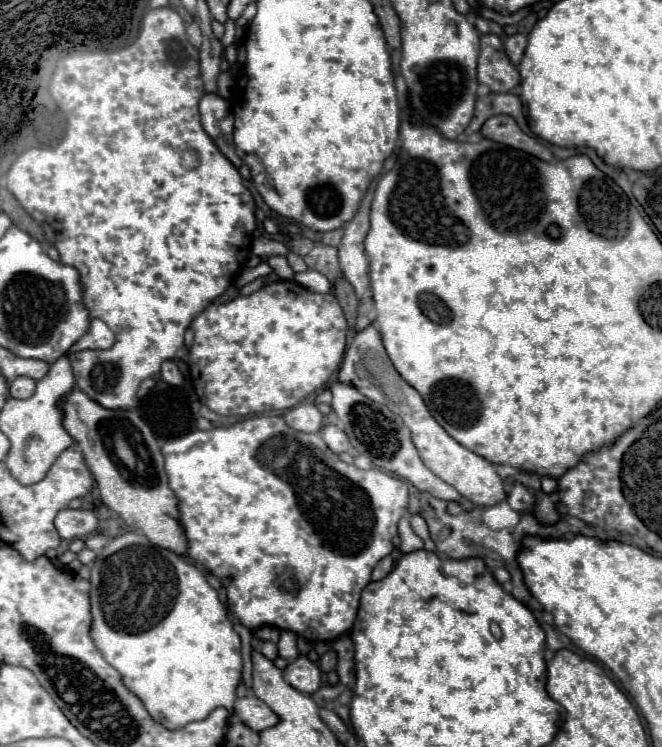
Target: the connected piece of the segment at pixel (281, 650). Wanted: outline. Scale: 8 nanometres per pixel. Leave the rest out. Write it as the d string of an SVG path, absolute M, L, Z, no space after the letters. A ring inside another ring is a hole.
M282 631L280 633L280 641L276 643L278 645L278 655L292 661L294 659L294 635L290 631Z

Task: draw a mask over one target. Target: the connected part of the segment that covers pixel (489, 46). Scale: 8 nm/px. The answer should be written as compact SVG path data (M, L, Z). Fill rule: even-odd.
M492 33L480 37L477 79L498 93L508 93L520 85L520 73L506 59L502 39Z

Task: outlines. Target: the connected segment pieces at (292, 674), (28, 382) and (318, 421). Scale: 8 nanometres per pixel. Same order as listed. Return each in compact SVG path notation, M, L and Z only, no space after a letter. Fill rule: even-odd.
M304 653L284 669L284 679L294 689L298 689L298 691L302 691L306 695L316 693L320 689L320 685L322 685L318 665L312 663Z
M18 377L10 383L10 397L16 397L16 399L26 399L30 395L34 395L34 389L36 389L36 381L30 379L30 377Z
M300 403L298 407L292 407L284 413L284 421L294 431L302 433L318 433L324 425L324 417L314 403Z

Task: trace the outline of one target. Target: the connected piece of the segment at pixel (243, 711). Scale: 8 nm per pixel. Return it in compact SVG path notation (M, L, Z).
M254 695L236 699L234 713L252 731L262 731L262 729L274 727L274 723L278 723L278 715L274 715L274 711L270 711L270 707Z

